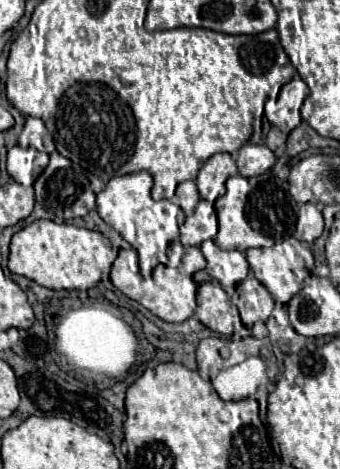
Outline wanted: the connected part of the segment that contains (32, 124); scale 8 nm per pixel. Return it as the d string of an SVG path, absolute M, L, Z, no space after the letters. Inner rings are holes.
M29 117L18 137L18 145L24 148L33 147L50 154L55 150L55 143L41 119Z

